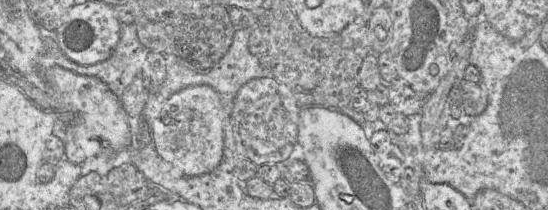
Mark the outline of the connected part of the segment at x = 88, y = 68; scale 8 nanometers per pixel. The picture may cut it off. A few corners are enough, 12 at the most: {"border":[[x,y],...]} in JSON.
{"border":[[122,24],[108,59],[80,65],[66,57],[56,35],[46,56],[79,75],[99,78],[118,97],[140,75],[150,50],[135,24]]}

